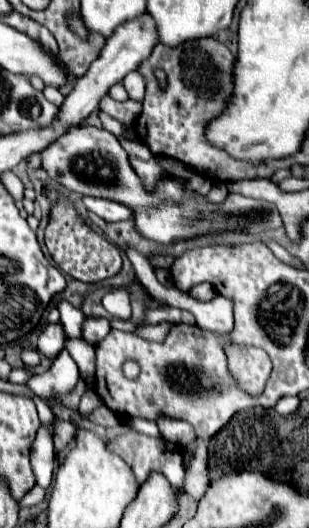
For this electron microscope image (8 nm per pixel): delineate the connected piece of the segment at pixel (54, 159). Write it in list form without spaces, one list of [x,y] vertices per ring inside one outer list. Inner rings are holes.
[[[73,125],[53,143],[49,143],[47,149],[39,151],[39,155],[41,155],[41,167],[51,179],[61,183],[69,191],[125,205],[133,213],[131,219],[135,223],[137,233],[161,245],[189,241],[201,235],[221,231],[261,233],[279,229],[283,225],[277,207],[267,201],[251,199],[239,193],[229,193],[221,205],[211,203],[207,195],[201,195],[199,191],[187,191],[185,179],[169,173],[157,179],[153,191],[147,191],[143,179],[137,175],[137,171],[129,161],[129,153],[121,147],[119,139],[107,129]]]

